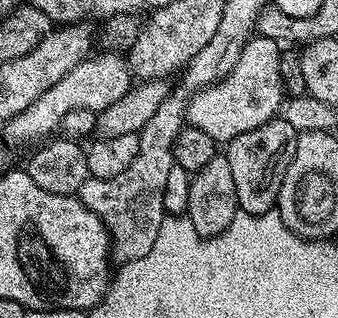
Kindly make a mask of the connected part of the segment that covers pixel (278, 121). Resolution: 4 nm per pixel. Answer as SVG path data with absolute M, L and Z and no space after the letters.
M278 115L272 121L255 127L255 131L243 131L243 135L235 135L224 146L223 156L231 163L231 175L235 178L237 192L237 208L242 213L263 215L274 212L279 187L283 183L283 175L291 163L291 155L295 155L297 146L297 129Z

